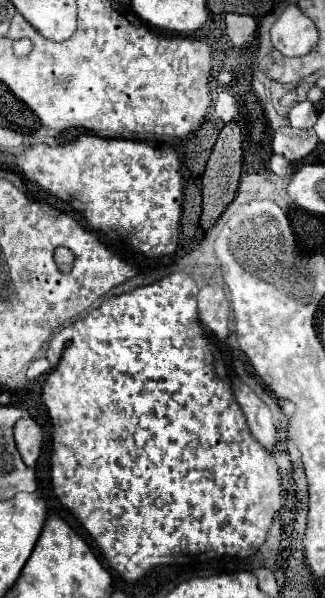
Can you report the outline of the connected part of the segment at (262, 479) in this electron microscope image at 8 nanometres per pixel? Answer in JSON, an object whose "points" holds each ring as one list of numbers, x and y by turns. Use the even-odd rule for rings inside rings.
{"points":[[172,272,164,280,158,280,150,286,142,286,132,292,104,300,86,318,80,318,74,324,62,328,50,340,50,346,48,346,48,360,54,362,52,356,58,356,58,360,52,364,56,368,48,372,46,384,42,388,42,400,54,422,52,424,54,426,52,460,50,460,52,486,62,506,66,506,80,520,80,524,90,532,90,536,96,540,102,552,106,552,104,556,108,564,112,566,112,570,116,570,126,582,136,582,154,566,190,566,190,564,210,561,220,556,240,556,240,558,252,556,264,544,272,518,282,508,280,474,278,474,276,460,272,454,264,452,264,448,260,448,260,444,254,442,254,436,250,434,246,418,234,398,228,367,222,354,218,346,206,338,206,332,198,322,196,294,198,294,198,286,186,272],[86,442,100,442,98,450,88,448,88,458,86,458]]}

